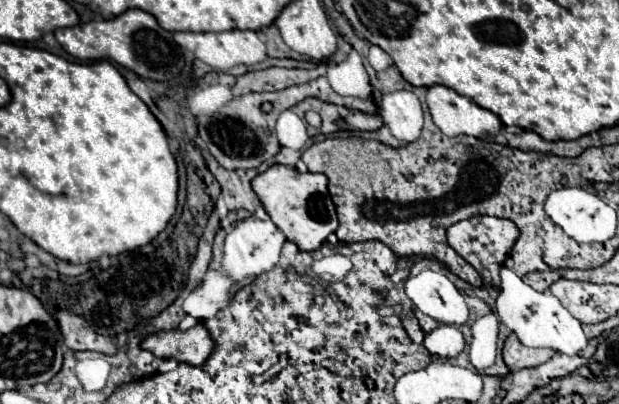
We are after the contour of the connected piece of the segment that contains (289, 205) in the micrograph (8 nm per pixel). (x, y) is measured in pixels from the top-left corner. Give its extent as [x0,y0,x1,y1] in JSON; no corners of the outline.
[251,165,339,251]

